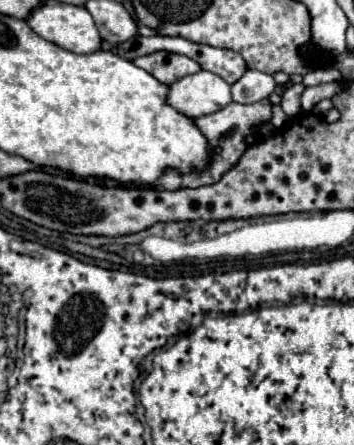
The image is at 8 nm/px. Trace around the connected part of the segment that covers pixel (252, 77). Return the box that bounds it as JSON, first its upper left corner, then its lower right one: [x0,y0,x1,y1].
[231,70,275,104]

